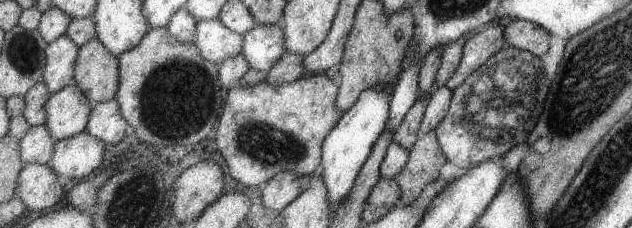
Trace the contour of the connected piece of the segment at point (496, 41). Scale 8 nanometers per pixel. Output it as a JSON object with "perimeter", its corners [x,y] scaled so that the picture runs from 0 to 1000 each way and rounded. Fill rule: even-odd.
{"perimeter":[[[794,110],[766,123],[759,145],[739,175],[726,303],[706,364],[706,377],[714,399],[722,395],[729,368],[741,355],[755,307],[759,307],[761,289],[767,289],[774,272],[774,254],[804,202]]]}

